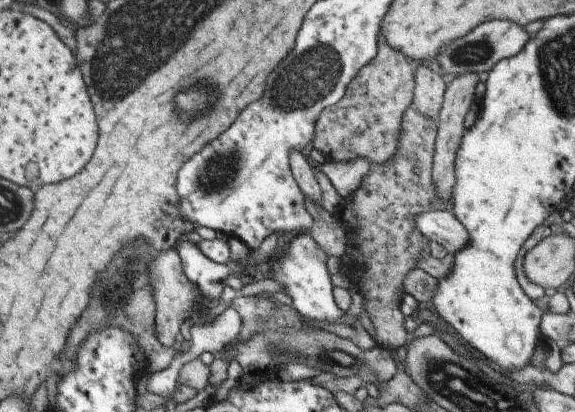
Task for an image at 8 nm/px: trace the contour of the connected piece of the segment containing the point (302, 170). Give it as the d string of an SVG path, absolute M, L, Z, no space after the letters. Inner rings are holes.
M293 150L289 154L291 172L304 196L307 196L315 206L321 206L321 189L315 178L314 164L305 158L301 151Z

